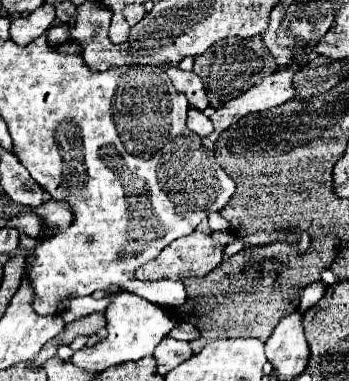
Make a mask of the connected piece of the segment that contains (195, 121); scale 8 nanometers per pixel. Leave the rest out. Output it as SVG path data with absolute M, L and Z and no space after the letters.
M195 108L189 110L187 126L189 126L191 132L195 132L195 134L201 136L201 138L205 138L205 136L209 136L209 134L213 132L213 124L211 124L211 120L209 120L203 112L197 112Z

